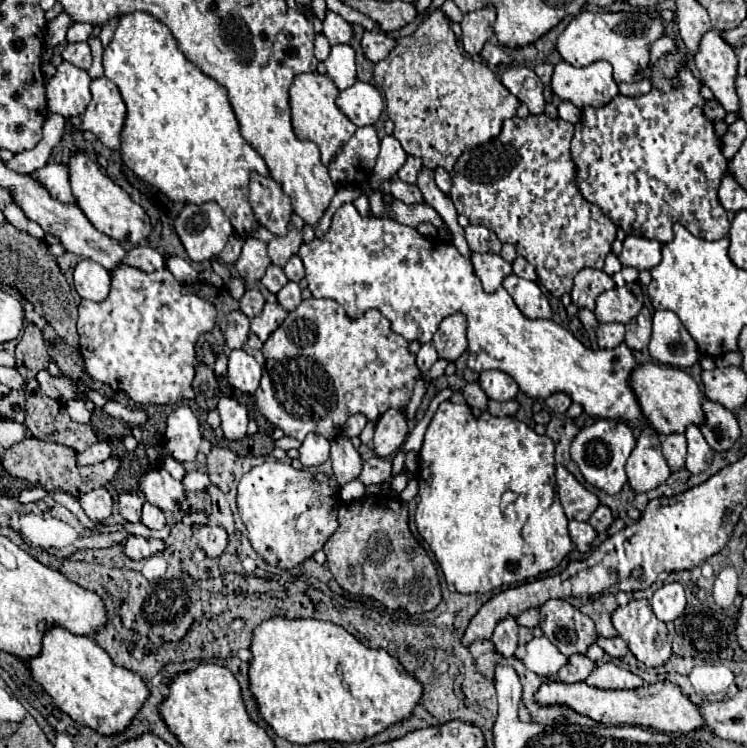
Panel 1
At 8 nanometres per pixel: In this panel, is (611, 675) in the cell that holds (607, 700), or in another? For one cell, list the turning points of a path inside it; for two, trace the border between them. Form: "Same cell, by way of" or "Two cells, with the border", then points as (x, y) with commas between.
Two cells, with the border (585, 682), (587, 683), (587, 685), (590, 685), (591, 687), (598, 687), (599, 689), (606, 690), (638, 689), (639, 687), (643, 687), (644, 684)

